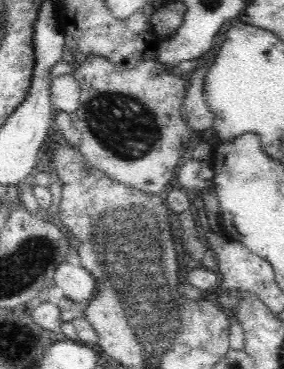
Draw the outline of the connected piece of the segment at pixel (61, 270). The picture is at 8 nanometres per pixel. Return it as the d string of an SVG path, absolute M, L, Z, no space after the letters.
M75 255L67 258L64 263L58 263L52 280L62 288L65 297L74 302L90 301L89 298L94 295L92 291L96 289L94 276L81 266Z

